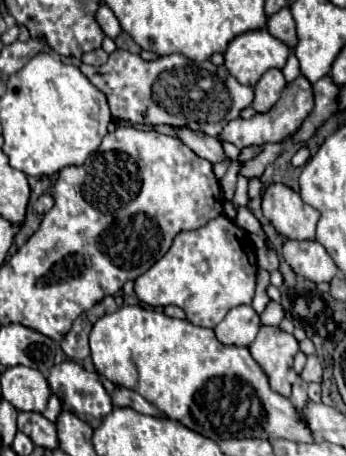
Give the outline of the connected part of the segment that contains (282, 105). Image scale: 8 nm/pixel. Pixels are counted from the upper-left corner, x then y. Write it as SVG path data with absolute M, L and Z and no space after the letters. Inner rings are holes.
M300 75L296 81L288 83L286 89L282 91L278 103L268 111L268 113L256 113L252 119L234 119L232 123L228 123L224 127L224 131L220 133L222 141L230 141L234 143L238 149L246 147L246 145L266 145L272 141L282 141L284 137L292 135L300 123L306 119L306 115L314 109L314 99L312 99L312 85Z

